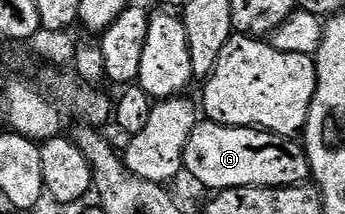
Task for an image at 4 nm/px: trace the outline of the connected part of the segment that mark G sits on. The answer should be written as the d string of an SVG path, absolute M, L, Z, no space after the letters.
M200 121L193 129L193 133L189 133L189 145L185 145L183 165L186 174L188 176L191 174L201 186L208 187L208 192L211 193L228 191L238 187L298 187L308 182L311 173L311 167L307 163L307 152L303 150L302 146L294 138L286 135L275 135L271 131L259 131L256 127L226 127L220 123L212 123L210 121Z

